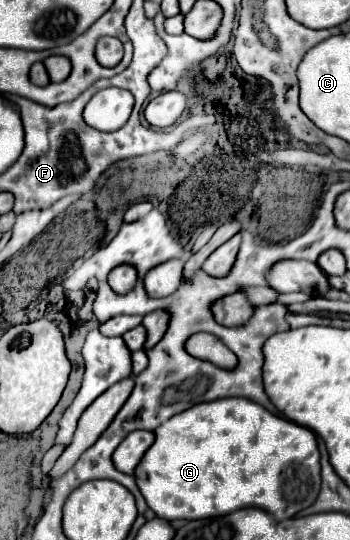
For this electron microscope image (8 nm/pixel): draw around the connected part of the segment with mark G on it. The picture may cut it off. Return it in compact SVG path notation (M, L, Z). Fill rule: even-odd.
M226 397L198 403L156 427L154 443L136 467L134 477L148 507L166 521L228 515L242 507L260 507L284 521L316 501L320 493L320 453L310 429L284 421L254 401Z

